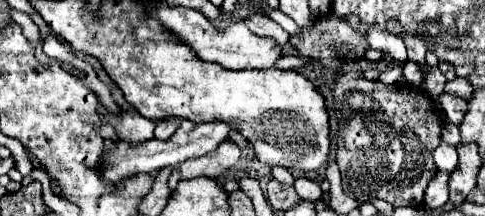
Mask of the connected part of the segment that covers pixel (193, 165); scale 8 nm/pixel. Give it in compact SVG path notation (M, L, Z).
M223 141L215 151L209 155L189 159L185 163L179 163L173 167L173 173L169 177L169 187L173 189L181 179L193 179L193 177L219 177L227 169L235 167L241 159L241 151L235 143Z

